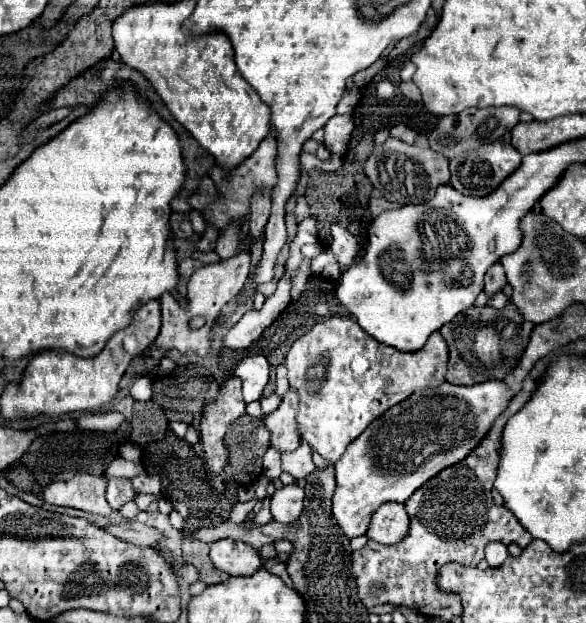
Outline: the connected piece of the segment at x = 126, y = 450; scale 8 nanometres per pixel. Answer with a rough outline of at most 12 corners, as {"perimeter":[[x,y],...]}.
{"perimeter":[[136,444],[120,446],[120,458],[140,462],[142,452]]}

